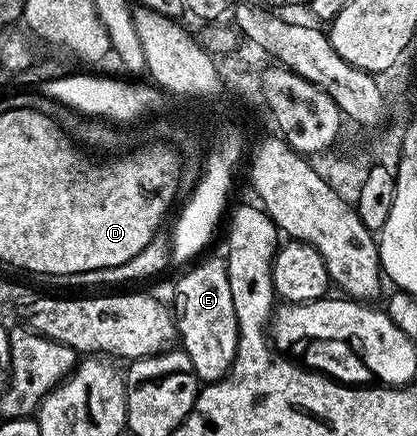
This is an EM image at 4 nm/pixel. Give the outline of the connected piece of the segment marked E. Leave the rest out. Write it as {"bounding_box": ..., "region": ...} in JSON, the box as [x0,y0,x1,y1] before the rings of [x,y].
{"bounding_box":[175,256,237,383],"region":[[[218,256],[199,264],[186,268],[186,273],[177,281],[175,320],[179,345],[191,359],[193,374],[198,382],[208,383],[226,377],[231,371],[231,363],[235,363],[237,320],[224,260]]]}

